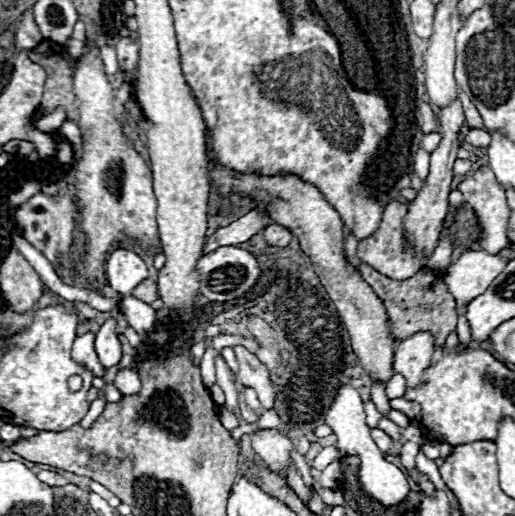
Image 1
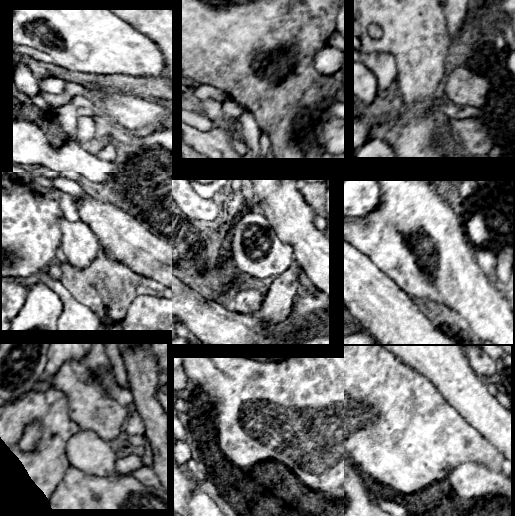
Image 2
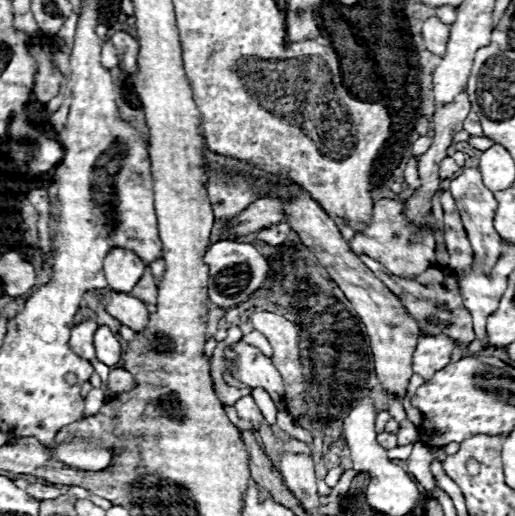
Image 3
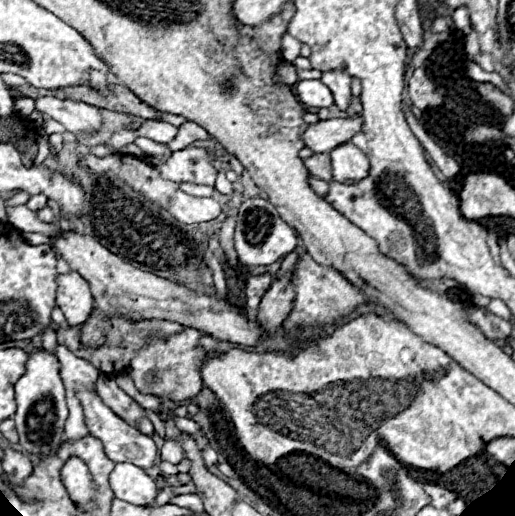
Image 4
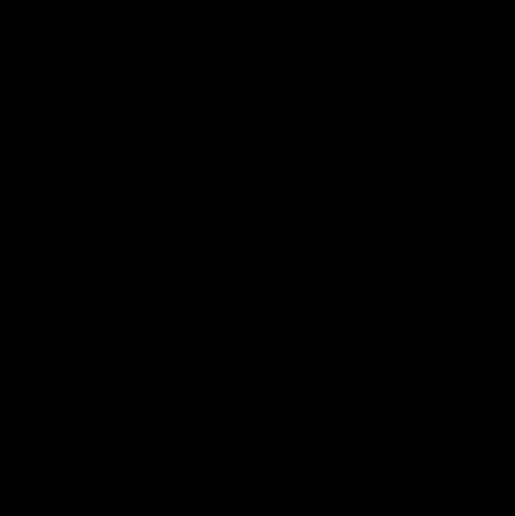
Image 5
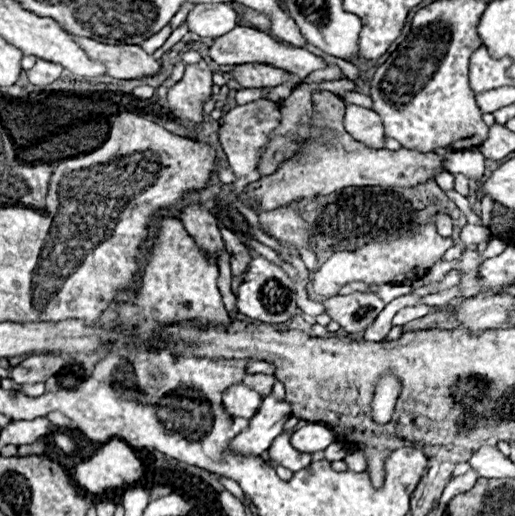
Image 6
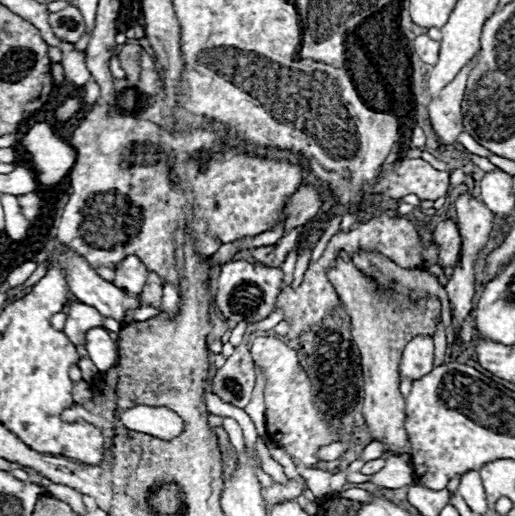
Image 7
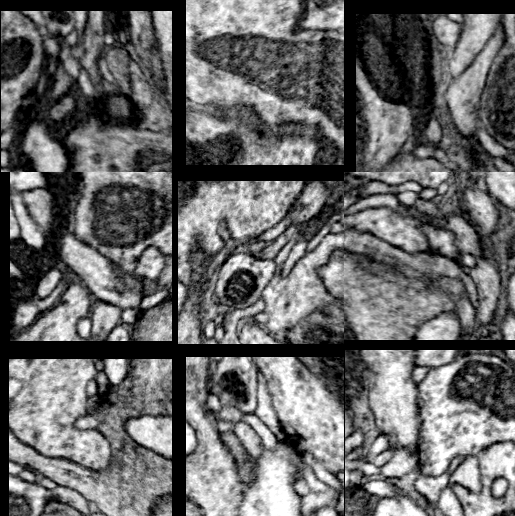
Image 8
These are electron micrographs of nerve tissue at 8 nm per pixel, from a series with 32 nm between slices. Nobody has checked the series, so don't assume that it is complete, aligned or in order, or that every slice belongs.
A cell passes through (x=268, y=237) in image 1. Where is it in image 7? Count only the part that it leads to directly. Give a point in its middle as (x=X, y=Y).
(x=274, y=255)

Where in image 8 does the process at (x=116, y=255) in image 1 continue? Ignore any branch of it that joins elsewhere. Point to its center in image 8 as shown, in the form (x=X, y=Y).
(x=150, y=264)

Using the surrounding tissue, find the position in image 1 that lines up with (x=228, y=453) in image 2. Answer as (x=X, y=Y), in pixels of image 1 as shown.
(x=389, y=115)

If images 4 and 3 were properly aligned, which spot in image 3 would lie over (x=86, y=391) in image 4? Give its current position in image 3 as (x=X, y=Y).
(x=482, y=278)

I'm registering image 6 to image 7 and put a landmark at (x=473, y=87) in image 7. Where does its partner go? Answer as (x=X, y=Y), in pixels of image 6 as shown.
(x=91, y=30)

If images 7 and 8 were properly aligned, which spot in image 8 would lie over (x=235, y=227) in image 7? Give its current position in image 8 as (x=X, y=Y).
(x=243, y=225)

